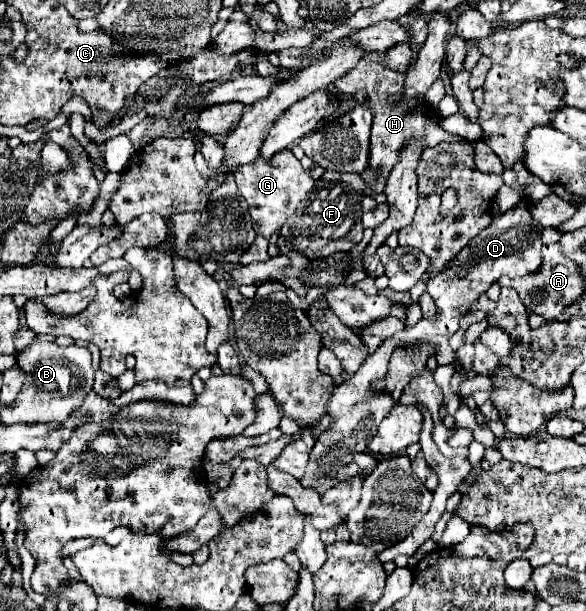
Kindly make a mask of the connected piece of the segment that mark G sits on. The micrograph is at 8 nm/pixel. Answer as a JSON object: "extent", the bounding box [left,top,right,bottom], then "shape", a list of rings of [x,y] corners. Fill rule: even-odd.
{"extent":[234,149,314,238],"shape":[[[289,149],[276,153],[268,162],[254,160],[246,166],[236,168],[234,180],[236,180],[240,194],[246,198],[250,206],[250,216],[252,216],[256,234],[264,238],[270,238],[278,228],[282,228],[286,218],[296,212],[298,204],[314,188],[314,180],[310,178],[310,174],[302,168],[300,160]]]}

